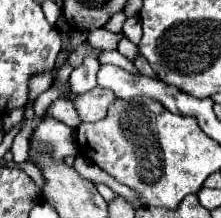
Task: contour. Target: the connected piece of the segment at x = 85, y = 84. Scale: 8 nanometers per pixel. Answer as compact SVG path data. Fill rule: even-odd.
M88 57L78 69L72 71L72 75L70 75L70 89L72 89L72 95L74 95L74 97L84 95L84 93L92 91L92 89L98 85L98 83L96 83L98 69L100 69L98 59Z

